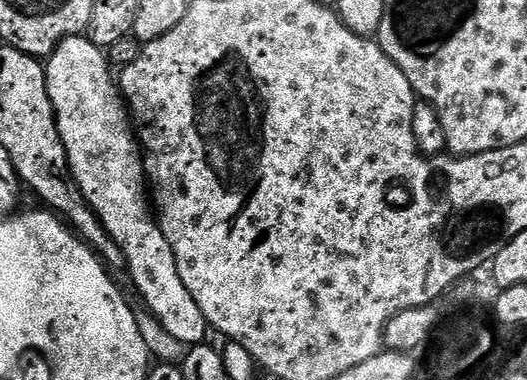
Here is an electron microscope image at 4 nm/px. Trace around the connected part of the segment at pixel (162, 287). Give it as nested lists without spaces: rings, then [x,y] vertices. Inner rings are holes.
[[[85,36],[66,38],[59,42],[59,47],[46,59],[45,69],[49,100],[55,109],[57,128],[61,132],[61,140],[65,144],[77,188],[81,188],[87,203],[93,208],[93,212],[97,212],[105,232],[109,232],[117,248],[125,252],[129,278],[135,281],[140,296],[151,309],[152,316],[159,321],[160,328],[169,337],[184,342],[184,347],[200,345],[206,339],[203,337],[209,334],[207,317],[203,315],[201,308],[197,308],[197,300],[189,296],[189,288],[181,284],[181,272],[177,272],[173,248],[169,248],[169,240],[165,240],[153,213],[153,206],[149,201],[149,183],[143,168],[143,152],[127,104],[117,85],[116,75],[109,65],[108,55]]]

